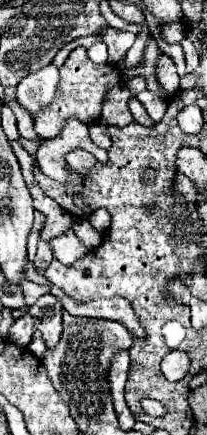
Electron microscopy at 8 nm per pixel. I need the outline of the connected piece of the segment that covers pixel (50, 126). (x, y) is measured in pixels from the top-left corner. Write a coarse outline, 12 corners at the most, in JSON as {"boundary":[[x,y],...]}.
{"boundary":[[76,47],[60,67],[60,89],[34,117],[40,139],[68,117],[92,125],[120,71]]}

